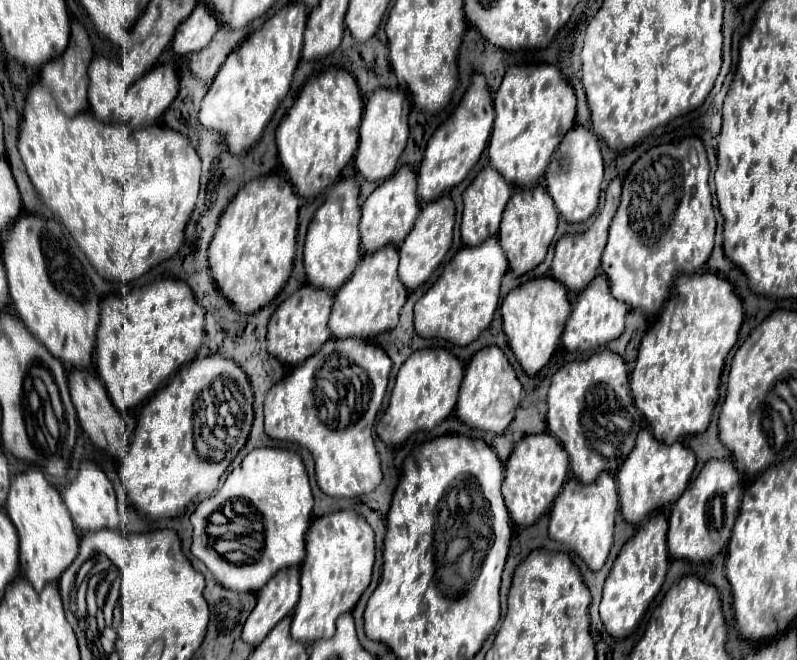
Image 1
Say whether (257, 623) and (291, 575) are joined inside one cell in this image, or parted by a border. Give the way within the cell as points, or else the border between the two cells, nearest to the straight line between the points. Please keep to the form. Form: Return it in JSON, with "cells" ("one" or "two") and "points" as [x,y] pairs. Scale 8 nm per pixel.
{"cells":"one","points":[[275,617],[290,600]]}

